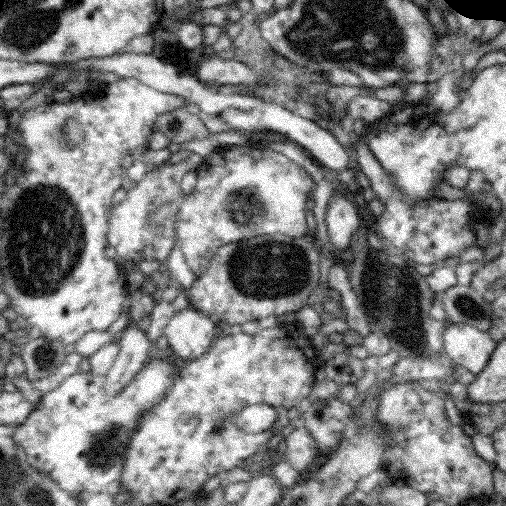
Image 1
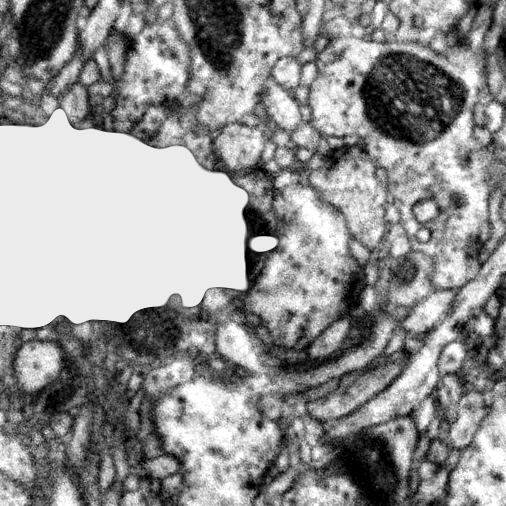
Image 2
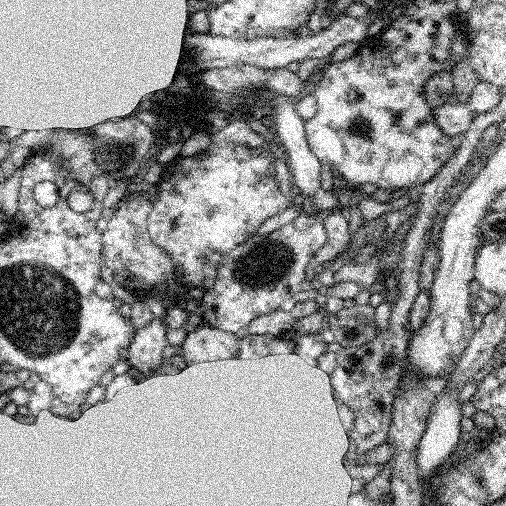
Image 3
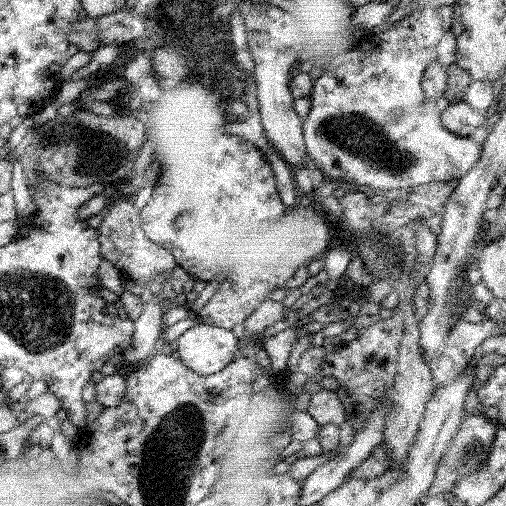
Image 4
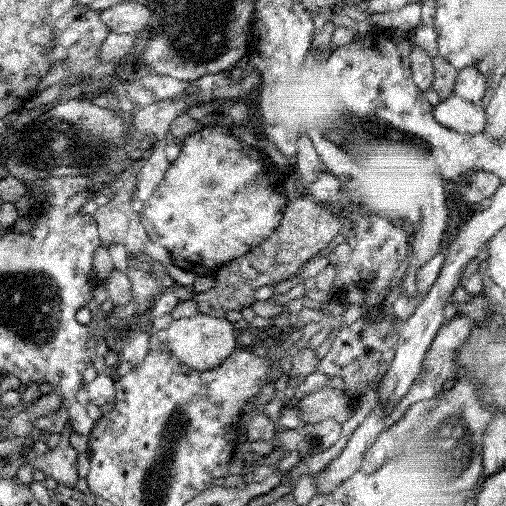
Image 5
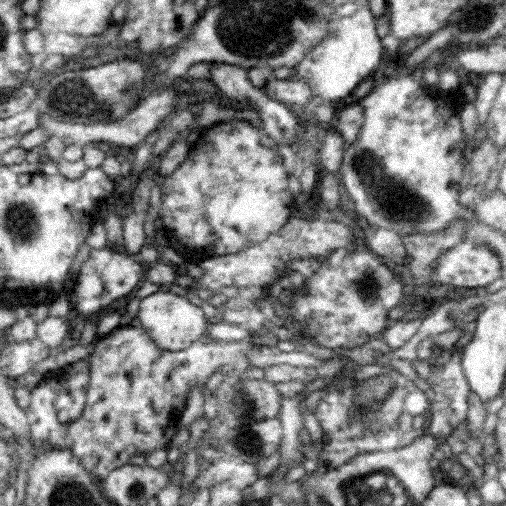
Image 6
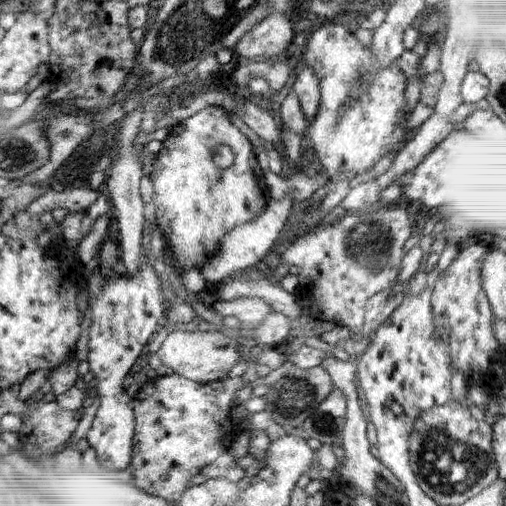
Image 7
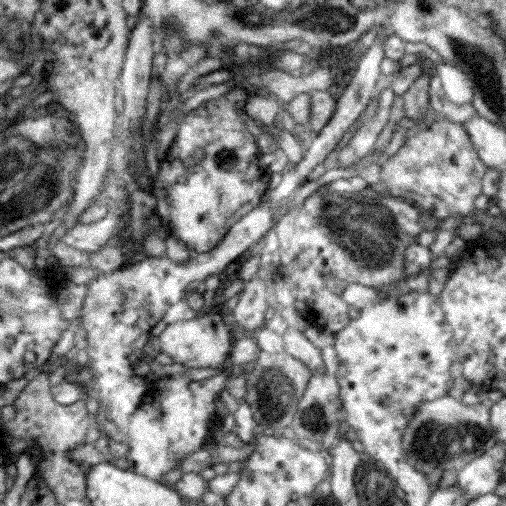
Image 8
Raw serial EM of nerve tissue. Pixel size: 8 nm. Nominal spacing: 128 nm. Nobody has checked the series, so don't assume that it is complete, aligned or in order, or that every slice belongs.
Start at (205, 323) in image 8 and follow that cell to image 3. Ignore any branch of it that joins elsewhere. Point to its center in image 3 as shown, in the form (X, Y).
(206, 350)

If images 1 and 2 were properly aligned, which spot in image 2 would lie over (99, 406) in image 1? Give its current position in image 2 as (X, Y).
(245, 40)

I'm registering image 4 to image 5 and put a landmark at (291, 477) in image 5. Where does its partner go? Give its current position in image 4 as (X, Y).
(292, 471)

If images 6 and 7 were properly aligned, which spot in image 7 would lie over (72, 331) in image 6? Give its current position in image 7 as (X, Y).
(105, 390)

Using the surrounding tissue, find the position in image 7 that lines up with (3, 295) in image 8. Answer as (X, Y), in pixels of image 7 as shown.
(9, 288)

